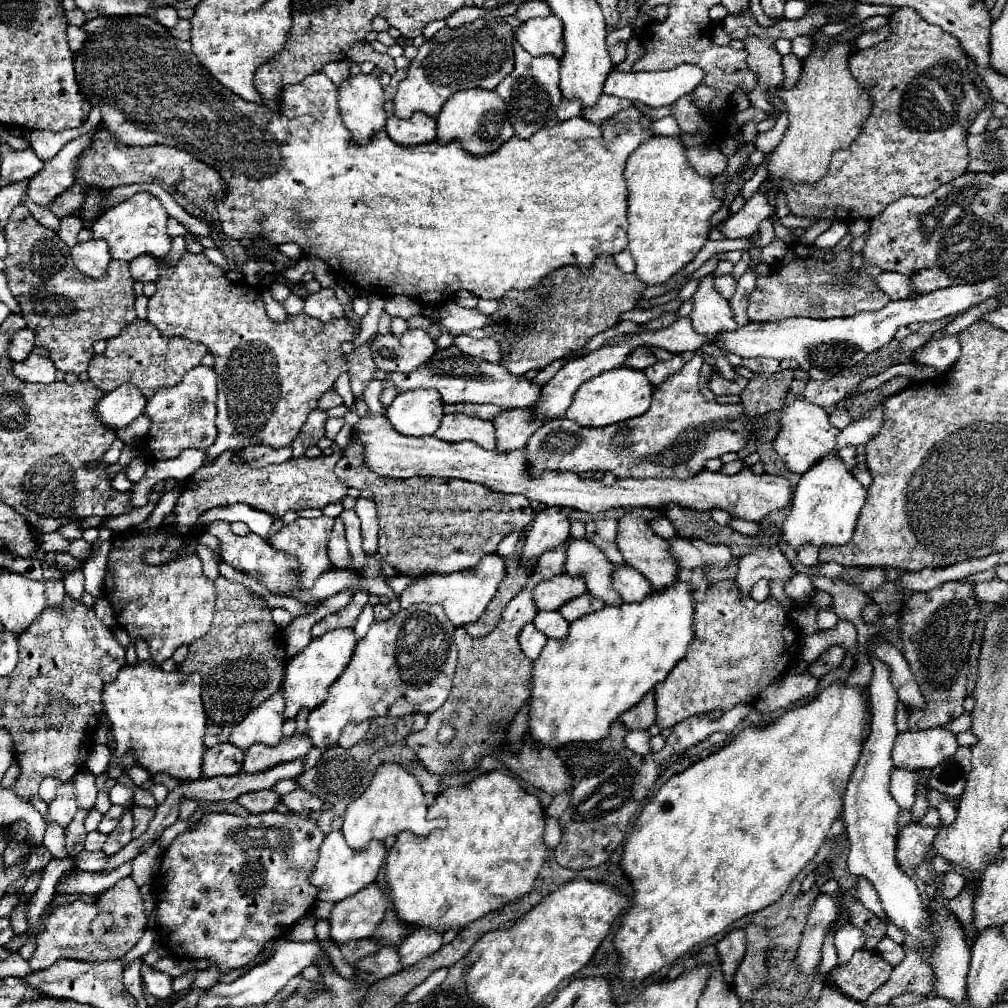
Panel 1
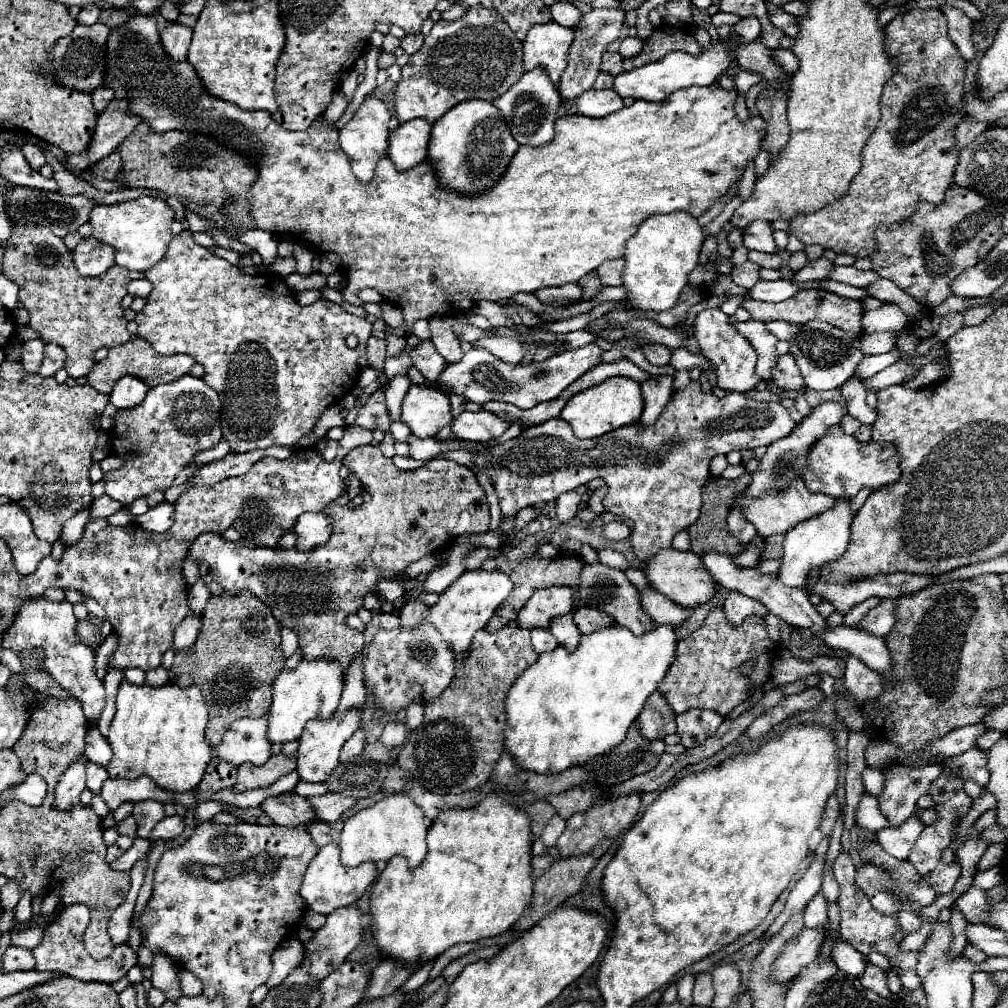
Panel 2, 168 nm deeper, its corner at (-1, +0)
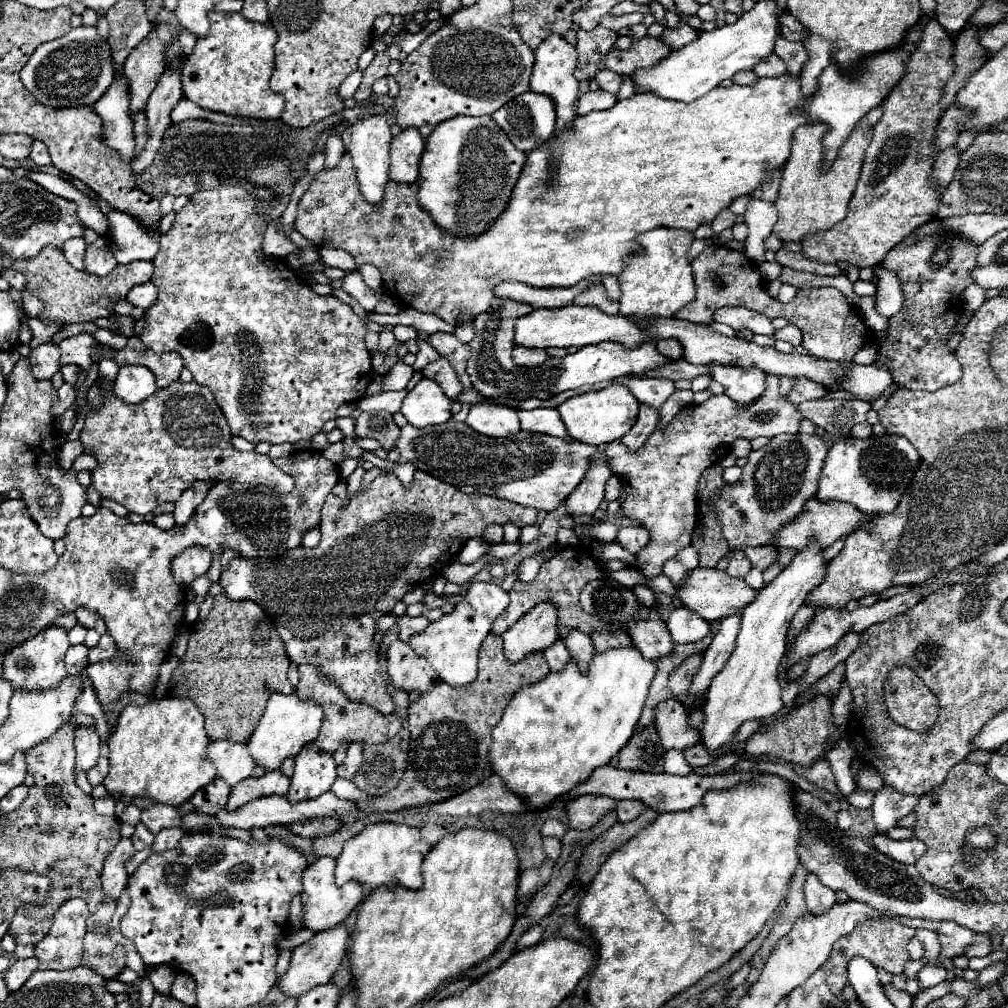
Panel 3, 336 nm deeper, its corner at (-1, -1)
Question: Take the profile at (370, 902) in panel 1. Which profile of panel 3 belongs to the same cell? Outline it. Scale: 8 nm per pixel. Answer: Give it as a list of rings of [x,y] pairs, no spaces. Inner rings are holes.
[[[339,923],[337,927],[331,927],[329,931],[315,933],[307,943],[295,947],[293,955],[291,955],[291,965],[285,973],[285,977],[279,981],[281,991],[285,991],[287,995],[297,995],[299,997],[299,995],[303,995],[305,991],[309,991],[317,985],[329,983],[331,977],[335,975],[335,971],[341,965],[341,959],[345,955],[345,949],[347,949],[349,941],[351,941],[351,933],[347,931],[345,923]]]

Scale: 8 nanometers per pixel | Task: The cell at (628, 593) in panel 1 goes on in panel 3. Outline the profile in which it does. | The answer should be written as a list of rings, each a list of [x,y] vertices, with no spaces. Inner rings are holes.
[[[687,607],[673,609],[665,623],[675,643],[693,643],[693,641],[703,639],[711,631],[709,621],[701,619],[695,611]]]

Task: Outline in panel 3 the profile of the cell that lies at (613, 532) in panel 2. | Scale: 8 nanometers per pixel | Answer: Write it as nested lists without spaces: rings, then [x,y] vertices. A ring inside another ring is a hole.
[[[621,527],[619,533],[617,533],[617,539],[615,539],[623,549],[627,549],[629,553],[637,553],[641,547],[647,545],[649,541],[649,533],[643,529],[643,527]]]

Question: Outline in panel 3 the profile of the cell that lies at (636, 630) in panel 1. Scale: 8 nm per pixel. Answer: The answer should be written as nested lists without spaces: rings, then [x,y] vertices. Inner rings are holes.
[[[619,647],[619,649],[609,649],[605,653],[595,653],[591,663],[589,663],[589,669],[587,673],[581,673],[577,669],[577,665],[573,661],[569,661],[565,665],[565,669],[561,671],[549,671],[549,675],[545,675],[545,679],[541,679],[541,683],[529,683],[529,687],[521,687],[521,691],[517,691],[517,695],[513,695],[513,699],[509,701],[509,707],[505,709],[505,715],[501,717],[501,723],[493,729],[493,743],[491,743],[491,751],[489,751],[489,761],[493,763],[493,771],[497,775],[503,777],[503,781],[507,783],[507,787],[511,791],[515,791],[517,795],[523,795],[527,797],[533,807],[545,807],[549,805],[549,801],[553,801],[557,795],[563,795],[567,793],[569,789],[573,789],[577,783],[585,781],[593,769],[601,767],[601,765],[607,765],[611,761],[611,757],[615,757],[625,745],[627,741],[631,739],[633,731],[635,731],[635,725],[639,723],[639,717],[641,717],[641,709],[645,705],[645,699],[647,699],[647,691],[651,687],[651,681],[657,673],[657,661],[651,661],[651,659],[645,659],[641,655],[641,651],[637,651],[637,647]]]

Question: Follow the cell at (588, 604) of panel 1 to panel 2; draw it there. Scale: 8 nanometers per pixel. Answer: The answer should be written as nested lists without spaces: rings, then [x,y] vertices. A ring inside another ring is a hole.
[[[587,606],[577,608],[573,612],[573,616],[575,616],[575,624],[581,630],[581,634],[593,634],[601,628],[607,628],[607,626],[615,624],[613,618],[609,618],[609,614],[601,614],[597,608],[587,608]]]

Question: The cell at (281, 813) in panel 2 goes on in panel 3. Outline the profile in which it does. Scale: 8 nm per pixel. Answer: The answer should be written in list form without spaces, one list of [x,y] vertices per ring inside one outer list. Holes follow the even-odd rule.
[[[311,819],[305,823],[293,823],[293,827],[289,827],[289,831],[293,831],[295,835],[311,839],[311,837],[335,833],[337,829],[341,829],[341,825],[343,825],[341,819]]]

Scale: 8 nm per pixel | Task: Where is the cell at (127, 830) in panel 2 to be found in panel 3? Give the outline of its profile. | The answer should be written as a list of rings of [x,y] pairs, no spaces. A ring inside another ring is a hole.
[[[139,823],[139,825],[135,827],[135,833],[133,833],[131,841],[133,841],[133,847],[135,847],[137,851],[141,851],[141,849],[145,849],[145,847],[151,847],[151,843],[153,843],[153,833],[149,833],[143,823]]]

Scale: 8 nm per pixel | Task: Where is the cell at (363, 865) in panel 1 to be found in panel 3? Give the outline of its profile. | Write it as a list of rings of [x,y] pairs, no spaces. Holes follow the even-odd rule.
[[[319,857],[313,861],[307,871],[303,873],[303,893],[301,893],[301,903],[303,903],[303,923],[305,927],[313,931],[325,931],[329,927],[339,925],[341,921],[347,919],[347,915],[361,903],[363,899],[363,885],[357,881],[349,881],[345,885],[335,883],[335,859],[333,857]]]

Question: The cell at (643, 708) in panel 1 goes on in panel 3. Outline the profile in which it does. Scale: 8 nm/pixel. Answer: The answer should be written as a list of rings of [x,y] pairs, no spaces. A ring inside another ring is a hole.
[[[677,699],[661,701],[655,707],[655,729],[665,749],[685,749],[701,741],[701,735],[689,727],[687,715]]]

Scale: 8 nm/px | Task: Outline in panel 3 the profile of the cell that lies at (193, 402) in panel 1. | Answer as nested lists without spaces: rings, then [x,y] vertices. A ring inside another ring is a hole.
[[[97,379],[97,385],[103,391],[103,407],[87,417],[85,427],[81,431],[81,443],[99,461],[99,467],[91,471],[91,483],[95,485],[97,493],[101,497],[121,503],[129,513],[145,515],[165,501],[175,503],[181,491],[199,479],[255,483],[265,485],[277,493],[289,493],[293,489],[293,477],[277,469],[267,455],[259,455],[255,451],[245,453],[231,447],[231,431],[225,421],[225,415],[221,413],[213,393],[201,387],[199,383],[175,381],[137,405],[127,405],[121,399],[107,393],[109,383]]]

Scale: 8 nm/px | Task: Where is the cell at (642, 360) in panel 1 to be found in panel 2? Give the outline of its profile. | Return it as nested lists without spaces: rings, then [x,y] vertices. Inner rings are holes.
[[[649,344],[643,348],[643,352],[645,352],[647,360],[655,366],[665,366],[671,360],[671,350],[667,346],[661,346],[661,344]]]

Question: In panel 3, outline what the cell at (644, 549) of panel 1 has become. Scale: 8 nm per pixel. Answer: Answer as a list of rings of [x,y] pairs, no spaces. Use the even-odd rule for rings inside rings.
[[[697,567],[689,571],[689,577],[683,579],[683,583],[677,587],[675,597],[689,609],[693,609],[697,615],[701,615],[707,621],[719,621],[735,611],[741,611],[749,601],[755,599],[755,589],[751,589],[743,579],[735,579],[719,569],[709,567]]]

